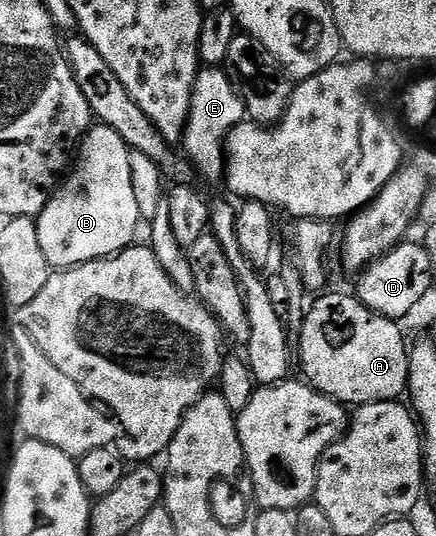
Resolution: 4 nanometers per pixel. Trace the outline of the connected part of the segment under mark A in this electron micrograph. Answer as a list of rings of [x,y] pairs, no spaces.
[[[328,292],[318,295],[308,305],[305,320],[301,323],[299,335],[301,335],[302,374],[300,375],[315,391],[346,406],[360,406],[388,400],[400,401],[409,387],[410,349],[410,345],[405,344],[407,336],[400,323],[375,314],[370,308],[363,306],[363,302],[357,299],[356,295]]]

